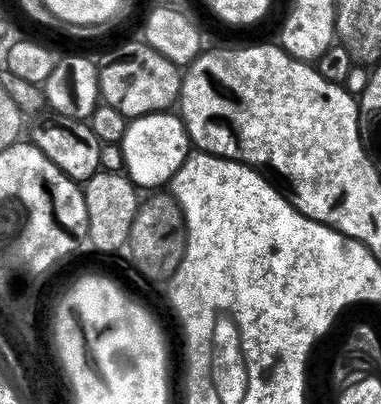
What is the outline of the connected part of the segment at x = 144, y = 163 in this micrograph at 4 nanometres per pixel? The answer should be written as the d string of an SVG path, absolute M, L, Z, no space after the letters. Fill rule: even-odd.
M168 111L134 118L124 131L121 148L124 165L122 168L131 182L143 191L159 191L162 190L159 189L162 185L163 188L170 186L177 171L187 161L193 146L187 136L187 129L183 126L182 116Z

